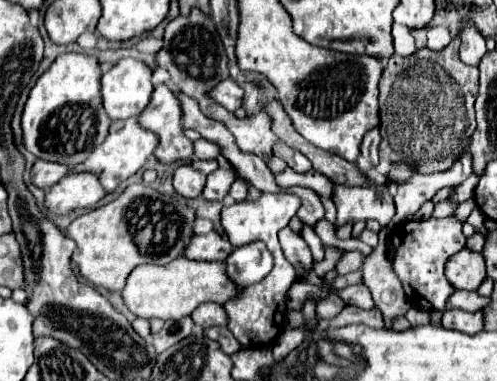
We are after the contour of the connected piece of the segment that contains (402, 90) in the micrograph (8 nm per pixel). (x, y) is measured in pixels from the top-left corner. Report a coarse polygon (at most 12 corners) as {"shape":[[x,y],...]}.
{"shape":[[394,55],[380,157],[448,169],[476,129],[478,67]]}

